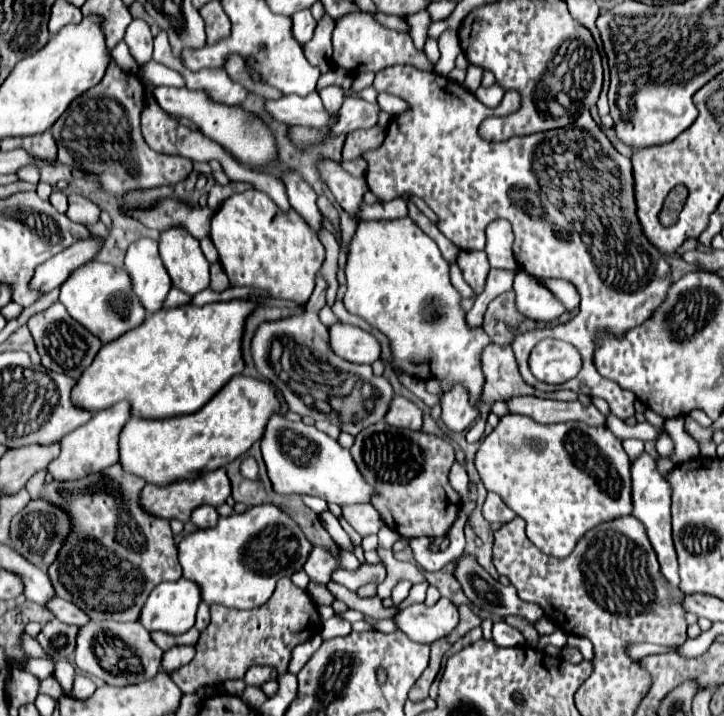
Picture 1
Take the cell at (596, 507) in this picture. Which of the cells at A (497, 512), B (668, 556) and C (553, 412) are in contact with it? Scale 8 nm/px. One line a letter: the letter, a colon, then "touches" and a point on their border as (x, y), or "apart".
A: touches (503, 501)
B: touches (631, 488)
C: touches (554, 422)

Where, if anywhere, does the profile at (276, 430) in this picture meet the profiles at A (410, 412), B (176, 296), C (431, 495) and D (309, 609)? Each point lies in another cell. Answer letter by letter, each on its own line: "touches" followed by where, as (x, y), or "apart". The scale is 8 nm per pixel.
A: apart
B: apart
C: touches (361, 475)
D: apart

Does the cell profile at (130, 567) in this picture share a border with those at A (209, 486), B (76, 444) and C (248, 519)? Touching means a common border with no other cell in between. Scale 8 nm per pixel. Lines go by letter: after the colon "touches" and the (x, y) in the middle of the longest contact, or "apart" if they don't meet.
A: touches (143, 510)
B: touches (85, 475)
C: touches (178, 561)

